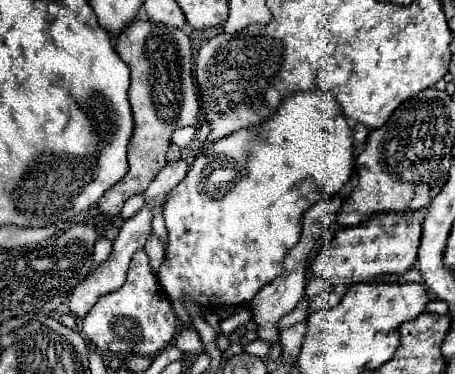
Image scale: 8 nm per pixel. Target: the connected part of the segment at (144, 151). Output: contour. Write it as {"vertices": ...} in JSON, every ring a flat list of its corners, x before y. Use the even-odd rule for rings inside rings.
{"vertices":[[137,18,117,36,115,50,131,70,129,102,135,128,127,148,129,172,97,202,107,220,115,220,121,214,125,200,145,192,151,180,167,164,165,152,171,144,173,132,181,126,195,126,199,122,199,100,193,78,193,48,183,30]]}

